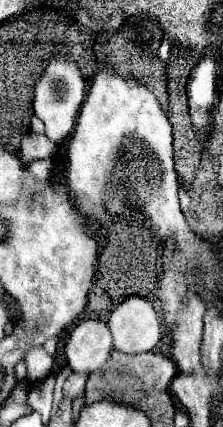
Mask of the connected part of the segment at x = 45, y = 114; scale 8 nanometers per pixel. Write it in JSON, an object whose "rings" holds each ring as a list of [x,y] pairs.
{"rings":[[[55,59],[53,63],[49,63],[45,73],[41,75],[41,81],[35,87],[33,111],[45,123],[45,135],[49,135],[53,143],[59,143],[65,137],[69,137],[83,101],[85,101],[85,81],[77,65],[67,59]]]}

